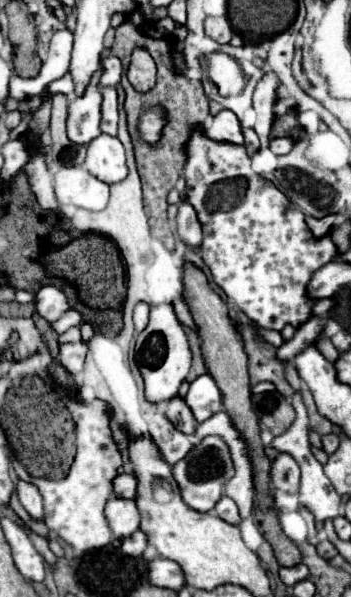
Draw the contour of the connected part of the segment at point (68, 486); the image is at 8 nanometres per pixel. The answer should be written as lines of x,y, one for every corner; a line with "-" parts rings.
67,398
65,408
75,422
77,436
77,452
69,474
63,480
47,480
21,472
21,478
39,488
45,508
43,522
47,524
47,528
63,538
73,550
91,552
111,544
111,530
103,516
103,508
111,498
111,482
117,476
117,468
121,466
121,454
111,436
105,402
95,400
85,406
73,398

